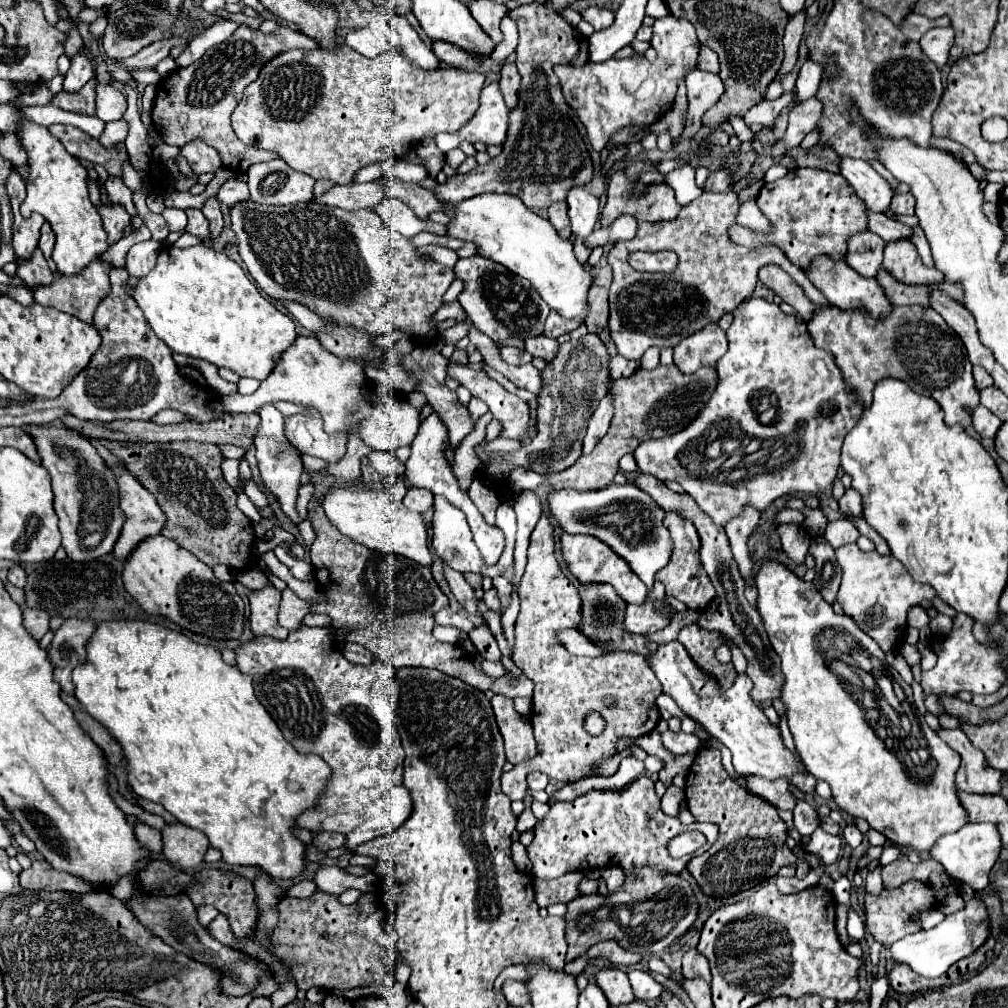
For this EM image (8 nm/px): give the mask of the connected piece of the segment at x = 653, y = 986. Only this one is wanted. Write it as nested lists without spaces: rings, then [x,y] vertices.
[[[634,968],[634,970],[628,972],[628,978],[630,978],[630,984],[632,984],[634,996],[636,996],[638,1000],[642,1000],[642,1002],[650,1002],[650,1000],[660,998],[660,994],[662,994],[662,986],[660,986],[660,982],[654,980],[652,974]]]

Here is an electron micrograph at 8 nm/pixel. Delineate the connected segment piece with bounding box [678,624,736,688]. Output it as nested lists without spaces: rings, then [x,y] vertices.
[[[688,624],[680,630],[678,642],[690,652],[690,658],[698,664],[698,668],[704,668],[704,672],[708,676],[714,676],[714,680],[722,682],[724,688],[730,688],[730,684],[734,684],[734,676],[736,676],[734,666],[720,664],[714,658],[716,648],[722,644],[720,632],[708,632],[698,624]]]

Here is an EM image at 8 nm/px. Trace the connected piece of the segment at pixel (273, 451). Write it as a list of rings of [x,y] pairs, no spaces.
[[[266,404],[260,408],[260,424],[256,430],[254,446],[256,446],[256,458],[260,466],[260,474],[264,478],[264,484],[268,486],[270,492],[278,496],[278,502],[282,504],[282,510],[286,516],[292,518],[294,524],[300,524],[298,514],[296,514],[296,496],[298,496],[298,482],[302,474],[302,454],[298,448],[294,448],[284,434],[284,414],[274,406]]]

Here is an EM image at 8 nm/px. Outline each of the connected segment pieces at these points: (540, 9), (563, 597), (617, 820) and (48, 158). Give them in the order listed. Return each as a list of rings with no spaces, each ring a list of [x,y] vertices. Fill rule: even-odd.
[[[524,4],[512,10],[510,18],[516,20],[520,34],[516,48],[516,66],[522,76],[518,92],[520,102],[510,112],[510,128],[502,154],[492,158],[486,166],[478,166],[468,174],[456,174],[446,184],[438,184],[434,196],[450,204],[486,192],[504,192],[518,196],[530,210],[540,210],[548,208],[552,202],[564,200],[572,186],[588,184],[594,174],[590,154],[572,118],[568,124],[568,106],[553,72],[556,63],[586,64],[589,61],[588,38],[546,4]]]
[[[542,516],[538,520],[538,524],[530,536],[528,566],[526,566],[526,572],[524,572],[524,578],[520,584],[520,602],[522,602],[522,608],[520,608],[520,614],[516,620],[516,650],[514,650],[512,660],[522,670],[522,674],[534,682],[534,708],[532,708],[530,722],[534,726],[538,756],[534,756],[530,762],[516,764],[510,772],[502,774],[502,792],[510,800],[522,800],[528,794],[528,784],[526,784],[528,772],[540,770],[540,772],[548,774],[552,780],[572,784],[572,782],[578,782],[578,780],[590,776],[604,760],[616,756],[618,754],[616,746],[622,736],[642,736],[642,734],[652,732],[660,720],[656,698],[662,692],[662,686],[658,684],[658,680],[656,680],[654,672],[650,670],[644,656],[630,654],[630,652],[614,652],[614,654],[600,656],[600,658],[574,656],[558,640],[560,630],[580,630],[582,600],[580,600],[574,584],[570,584],[570,580],[558,568],[558,562],[554,558],[552,524],[546,516]],[[604,696],[616,698],[616,706],[606,708],[602,702]],[[590,712],[598,712],[606,720],[606,728],[598,736],[590,736],[584,730],[584,718]]]
[[[640,776],[624,790],[588,792],[572,802],[550,806],[548,814],[536,822],[534,834],[534,842],[528,846],[532,874],[540,880],[552,880],[564,876],[570,868],[592,870],[598,866],[620,866],[630,872],[642,866],[658,866],[660,870],[678,874],[696,854],[702,854],[716,842],[718,826],[700,822],[684,826],[678,818],[666,816],[660,808],[660,798],[654,792],[654,782],[648,776]],[[692,830],[702,832],[706,844],[694,854],[670,858],[668,842],[676,834]]]
[[[24,116],[18,128],[18,136],[28,150],[28,168],[30,168],[30,176],[26,182],[27,196],[24,200],[24,208],[30,212],[42,214],[44,220],[50,222],[56,234],[56,246],[54,246],[52,258],[58,266],[58,272],[66,276],[76,276],[90,262],[98,260],[106,252],[106,248],[110,248],[108,236],[102,228],[102,218],[96,206],[88,198],[86,168],[64,150],[62,142],[54,138],[48,132],[48,128],[36,126],[28,122]]]

